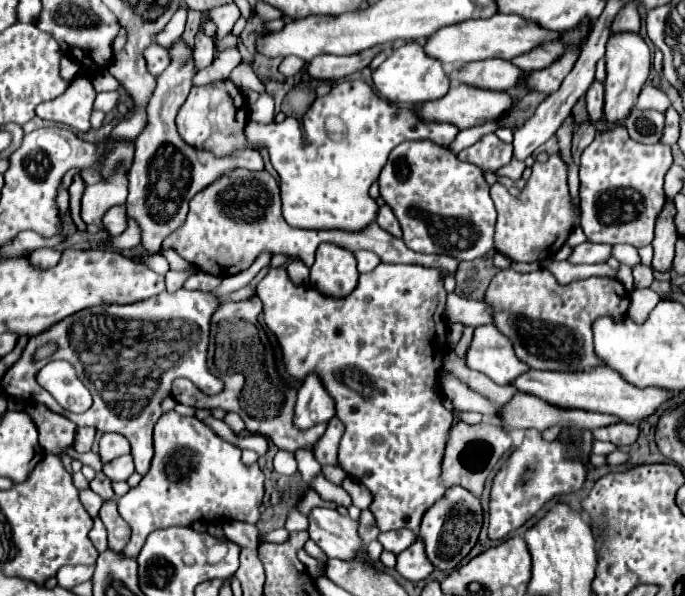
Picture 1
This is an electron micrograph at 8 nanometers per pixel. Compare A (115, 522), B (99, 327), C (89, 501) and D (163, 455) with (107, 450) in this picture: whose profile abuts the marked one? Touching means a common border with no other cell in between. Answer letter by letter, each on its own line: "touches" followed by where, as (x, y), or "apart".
A: apart
B: touches (121, 435)
C: apart
D: apart

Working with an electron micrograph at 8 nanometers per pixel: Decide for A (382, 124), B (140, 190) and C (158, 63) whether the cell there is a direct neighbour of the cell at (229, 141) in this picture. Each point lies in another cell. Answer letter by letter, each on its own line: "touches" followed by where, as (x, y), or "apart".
A: touches (246, 137)
B: touches (204, 150)
C: apart

